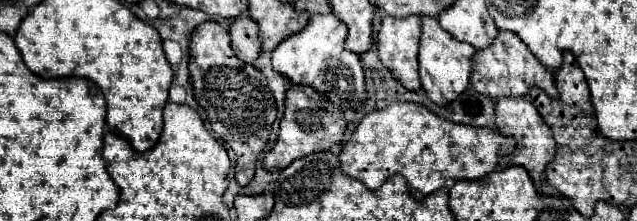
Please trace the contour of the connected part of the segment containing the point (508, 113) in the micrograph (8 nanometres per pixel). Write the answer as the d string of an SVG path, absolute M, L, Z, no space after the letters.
M501 98L501 102L495 102L495 122L497 122L497 130L501 134L509 134L515 138L517 146L515 146L515 152L501 158L501 164L507 166L507 164L517 164L517 166L523 166L533 182L539 186L541 178L543 178L543 170L545 166L553 160L555 156L555 138L551 134L551 128L543 122L541 114L537 112L537 108L527 100L527 98Z

